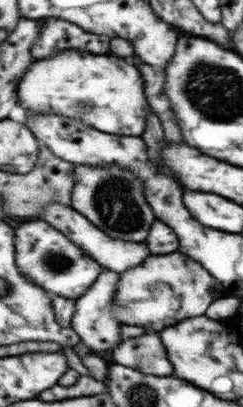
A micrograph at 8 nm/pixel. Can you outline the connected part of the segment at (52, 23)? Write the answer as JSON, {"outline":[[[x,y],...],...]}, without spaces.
{"outline":[[[45,18],[44,36],[42,31],[38,42],[32,46],[32,56],[36,59],[50,58],[64,50],[84,50],[92,54],[106,54],[110,44],[108,36],[96,36],[88,34],[83,28],[68,22],[67,20],[56,20],[56,18]]]}

